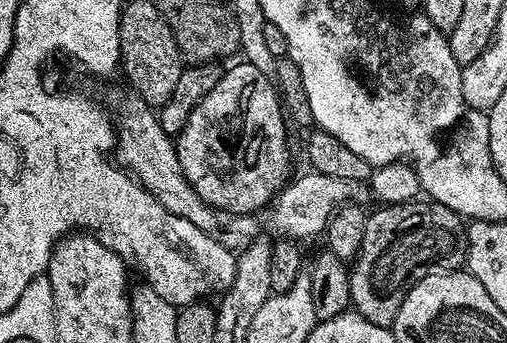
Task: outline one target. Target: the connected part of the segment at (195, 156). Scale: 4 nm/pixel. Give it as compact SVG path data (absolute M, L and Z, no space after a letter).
M239 61L236 67L228 66L224 70L221 81L217 81L217 85L213 85L213 89L209 89L207 96L195 106L193 113L189 113L185 121L185 129L175 139L175 152L181 161L183 175L197 193L197 197L201 197L201 201L215 207L218 211L228 211L233 215L255 215L263 206L266 208L283 190L289 179L289 174L287 175L287 129L283 123L285 124L285 116L279 105L279 94L275 91L274 82L269 78L268 72L257 69L252 63L246 61Z

